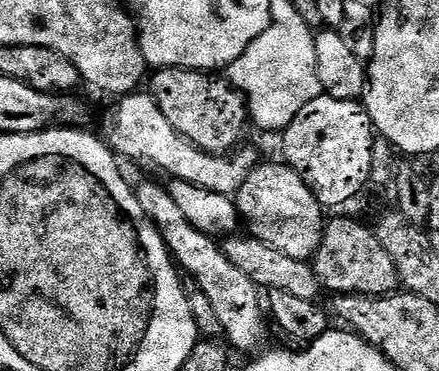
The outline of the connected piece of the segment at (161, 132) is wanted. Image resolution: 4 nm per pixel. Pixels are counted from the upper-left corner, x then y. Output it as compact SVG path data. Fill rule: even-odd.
M130 93L120 100L117 112L113 115L113 128L107 134L107 142L118 156L126 155L137 163L146 163L149 167L158 167L169 174L170 180L182 179L196 187L214 191L220 195L236 196L243 181L258 166L259 158L253 151L241 149L232 157L212 155L209 151L200 151L191 140L183 138L163 117L159 105L152 94Z

